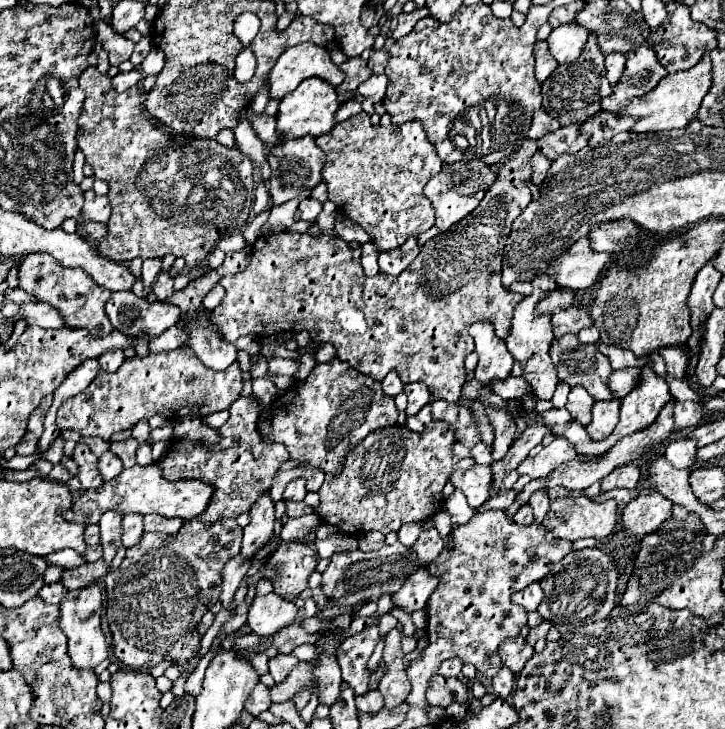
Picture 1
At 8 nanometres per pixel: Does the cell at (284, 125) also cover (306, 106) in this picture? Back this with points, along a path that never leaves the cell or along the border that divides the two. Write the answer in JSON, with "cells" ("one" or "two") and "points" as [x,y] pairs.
{"cells":"one","points":[[295,114]]}

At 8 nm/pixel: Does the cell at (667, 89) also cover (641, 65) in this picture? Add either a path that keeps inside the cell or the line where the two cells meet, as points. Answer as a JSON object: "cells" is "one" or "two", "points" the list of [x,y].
{"cells":"two","points":[[618,112],[629,106],[633,99],[649,94],[658,86],[662,78],[665,78],[669,73]]}

